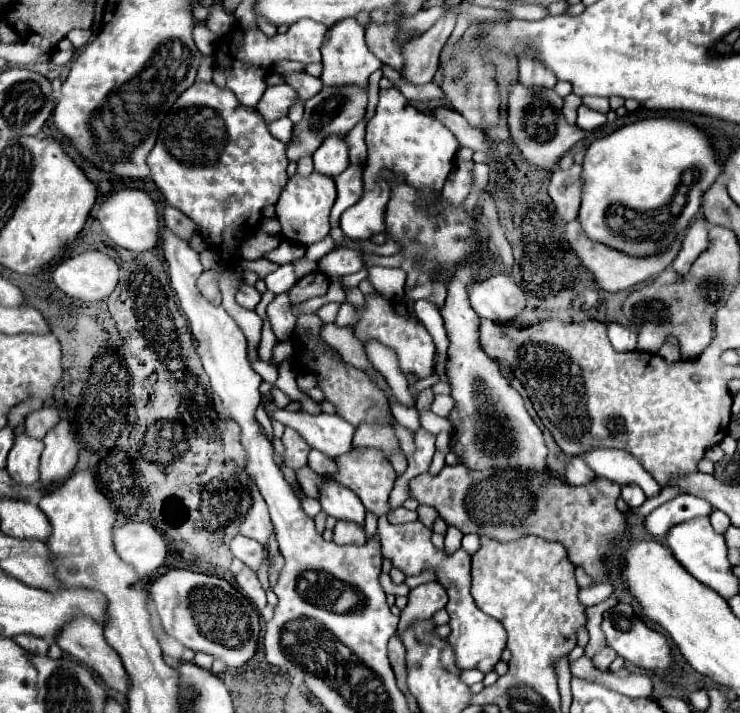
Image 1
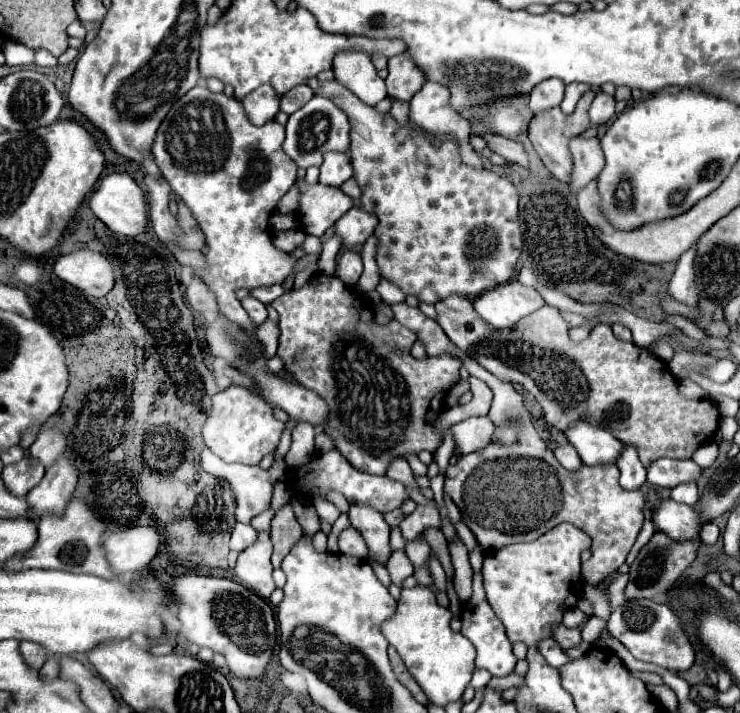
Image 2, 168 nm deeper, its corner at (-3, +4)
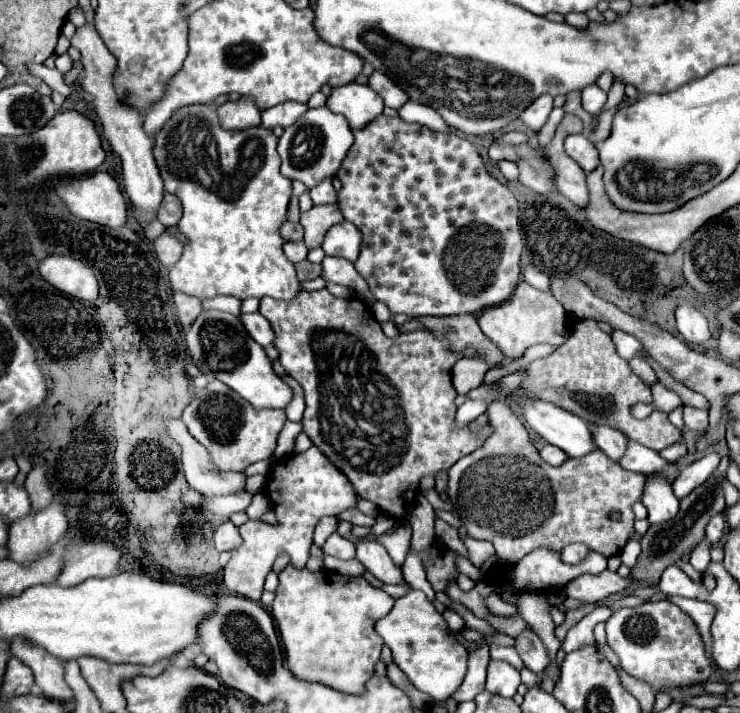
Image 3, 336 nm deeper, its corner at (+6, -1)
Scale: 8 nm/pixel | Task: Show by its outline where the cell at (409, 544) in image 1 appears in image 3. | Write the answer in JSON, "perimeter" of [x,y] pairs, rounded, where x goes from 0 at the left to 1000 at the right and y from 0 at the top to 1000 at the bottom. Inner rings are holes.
{"perimeter":[[[662,924],[659,930],[659,950],[657,950],[657,966],[668,975],[695,978],[697,966],[703,961],[703,944],[684,927]]]}

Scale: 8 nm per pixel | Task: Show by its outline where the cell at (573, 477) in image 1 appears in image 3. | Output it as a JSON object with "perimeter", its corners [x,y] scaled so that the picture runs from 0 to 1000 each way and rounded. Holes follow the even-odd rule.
{"perimeter":[[[738,624],[735,630],[730,630],[730,638],[732,638],[732,644],[738,647],[738,649],[743,649],[746,655],[754,655],[754,652],[759,652],[768,641],[762,638],[762,633],[757,633],[754,627],[746,627],[746,624]]]}

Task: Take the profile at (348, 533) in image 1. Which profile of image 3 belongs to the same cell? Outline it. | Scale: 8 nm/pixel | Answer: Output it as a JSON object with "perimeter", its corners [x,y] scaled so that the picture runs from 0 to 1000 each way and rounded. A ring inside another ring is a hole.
{"perimeter":[[[449,748],[449,750],[441,756],[435,773],[438,773],[441,778],[457,781],[457,784],[478,784],[478,778],[481,778],[478,762],[476,762],[473,756],[457,750],[457,748]]]}

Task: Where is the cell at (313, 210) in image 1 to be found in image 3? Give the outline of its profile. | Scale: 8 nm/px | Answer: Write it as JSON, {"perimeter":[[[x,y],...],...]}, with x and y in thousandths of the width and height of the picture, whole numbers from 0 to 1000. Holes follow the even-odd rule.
{"perimeter":[[[446,285],[446,288],[424,288],[419,296],[408,299],[405,304],[405,316],[411,318],[411,341],[416,349],[432,346],[438,327],[454,316],[465,310],[457,285]]]}

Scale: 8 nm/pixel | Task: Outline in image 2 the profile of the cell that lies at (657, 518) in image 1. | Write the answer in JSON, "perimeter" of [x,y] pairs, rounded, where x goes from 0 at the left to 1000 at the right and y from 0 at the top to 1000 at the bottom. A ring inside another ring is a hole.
{"perimeter":[[[923,676],[920,682],[912,682],[907,687],[907,698],[923,707],[936,710],[945,701],[945,687],[942,687],[942,676]]]}

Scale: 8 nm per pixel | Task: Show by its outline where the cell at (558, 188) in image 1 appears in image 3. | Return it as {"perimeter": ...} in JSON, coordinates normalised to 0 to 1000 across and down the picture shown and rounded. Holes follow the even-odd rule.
{"perimeter":[[[786,187],[765,192],[765,198],[762,198],[762,209],[765,209],[765,217],[773,220],[773,223],[786,234],[789,243],[803,240],[803,237],[811,231],[805,206],[803,206]]]}

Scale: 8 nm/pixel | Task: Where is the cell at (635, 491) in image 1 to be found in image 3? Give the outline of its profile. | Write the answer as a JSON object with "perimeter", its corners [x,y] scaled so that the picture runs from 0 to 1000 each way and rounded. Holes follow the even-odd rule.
{"perimeter":[[[800,596],[800,613],[805,616],[805,627],[814,630],[822,644],[827,644],[830,649],[838,649],[838,644],[846,635],[846,624],[849,624],[849,616],[838,604]]]}

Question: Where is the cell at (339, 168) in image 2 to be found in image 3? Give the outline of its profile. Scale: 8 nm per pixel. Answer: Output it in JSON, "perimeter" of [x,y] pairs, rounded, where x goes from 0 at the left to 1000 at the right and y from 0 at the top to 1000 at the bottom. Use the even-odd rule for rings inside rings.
{"perimeter":[[[449,248],[435,251],[430,259],[419,265],[419,276],[424,288],[438,288],[438,285],[451,285],[454,282],[454,268],[449,262]]]}

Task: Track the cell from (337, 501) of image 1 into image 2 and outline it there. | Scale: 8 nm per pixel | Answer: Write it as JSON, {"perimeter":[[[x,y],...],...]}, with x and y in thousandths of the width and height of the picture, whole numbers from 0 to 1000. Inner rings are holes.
{"perimeter":[[[474,707],[472,712],[472,729],[474,738],[488,746],[493,755],[493,763],[501,777],[518,791],[528,783],[528,766],[526,766],[526,738],[518,729],[518,724],[509,715],[501,715],[499,710]]]}

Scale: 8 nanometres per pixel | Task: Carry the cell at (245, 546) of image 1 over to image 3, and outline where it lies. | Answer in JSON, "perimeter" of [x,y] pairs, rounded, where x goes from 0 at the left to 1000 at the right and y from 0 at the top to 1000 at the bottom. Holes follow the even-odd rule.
{"perimeter":[[[303,731],[289,748],[289,762],[295,773],[314,773],[316,767],[324,767],[327,756],[324,756],[322,739],[311,731]]]}

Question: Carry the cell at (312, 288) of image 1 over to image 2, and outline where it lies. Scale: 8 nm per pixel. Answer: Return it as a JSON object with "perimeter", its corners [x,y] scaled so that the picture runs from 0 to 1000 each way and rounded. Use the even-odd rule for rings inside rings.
{"perimeter":[[[426,384],[415,401],[369,421],[369,432],[377,438],[380,460],[374,499],[399,536],[426,547],[442,564],[445,592],[436,597],[436,606],[474,654],[488,662],[520,668],[534,642],[566,637],[569,631],[585,637],[596,626],[599,614],[588,603],[588,592],[599,578],[599,558],[620,536],[620,516],[626,511],[620,499],[596,496],[572,505],[555,502],[553,491],[564,477],[561,466],[545,460],[536,449],[520,457],[509,454],[501,424],[466,401],[455,387],[439,390],[436,384]]]}

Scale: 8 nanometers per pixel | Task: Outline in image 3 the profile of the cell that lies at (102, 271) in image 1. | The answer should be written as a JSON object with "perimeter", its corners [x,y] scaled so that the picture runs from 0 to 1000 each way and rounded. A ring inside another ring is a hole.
{"perimeter":[[[68,358],[59,366],[54,366],[54,386],[70,403],[97,417],[114,422],[132,419],[132,391],[127,380],[108,363],[89,360],[89,358]]]}

